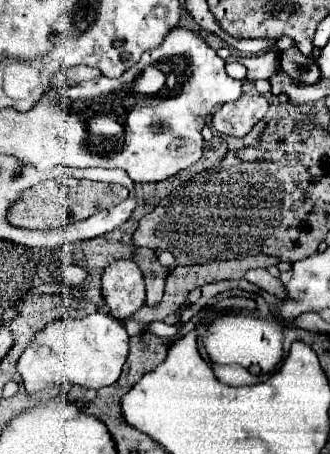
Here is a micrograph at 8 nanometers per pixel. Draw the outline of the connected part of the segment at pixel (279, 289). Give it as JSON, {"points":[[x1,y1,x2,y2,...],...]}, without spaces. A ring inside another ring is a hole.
{"points":[[250,269,246,273,246,279,258,287,262,287,268,293,278,295,280,299,284,299,284,285,280,279,274,279,266,269]]}

